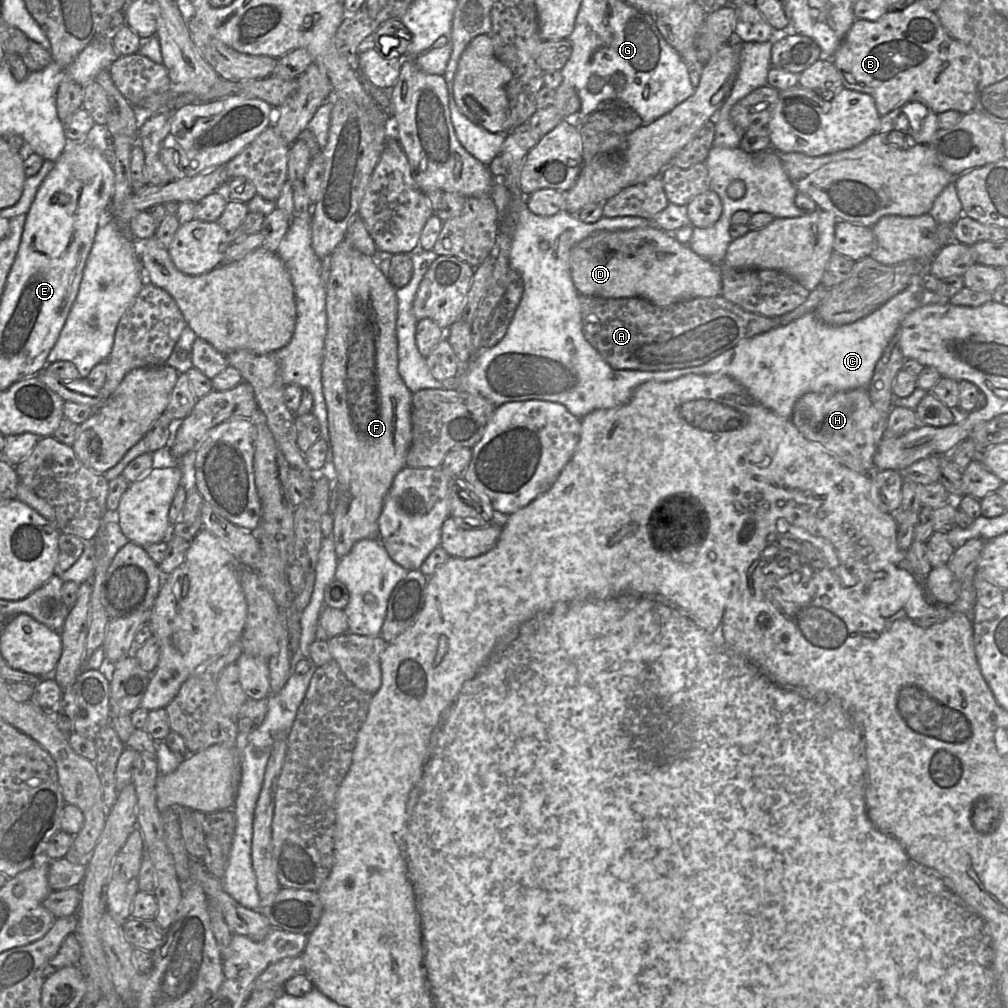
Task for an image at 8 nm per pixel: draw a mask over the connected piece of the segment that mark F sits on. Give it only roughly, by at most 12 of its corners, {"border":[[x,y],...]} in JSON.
{"border":[[344,240],[322,388],[335,552],[379,536],[412,440],[396,288]]}

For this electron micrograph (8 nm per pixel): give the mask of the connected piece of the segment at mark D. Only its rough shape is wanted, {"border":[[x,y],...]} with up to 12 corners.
{"border":[[659,227],[572,248],[580,295],[668,306],[722,292],[719,265]]}

